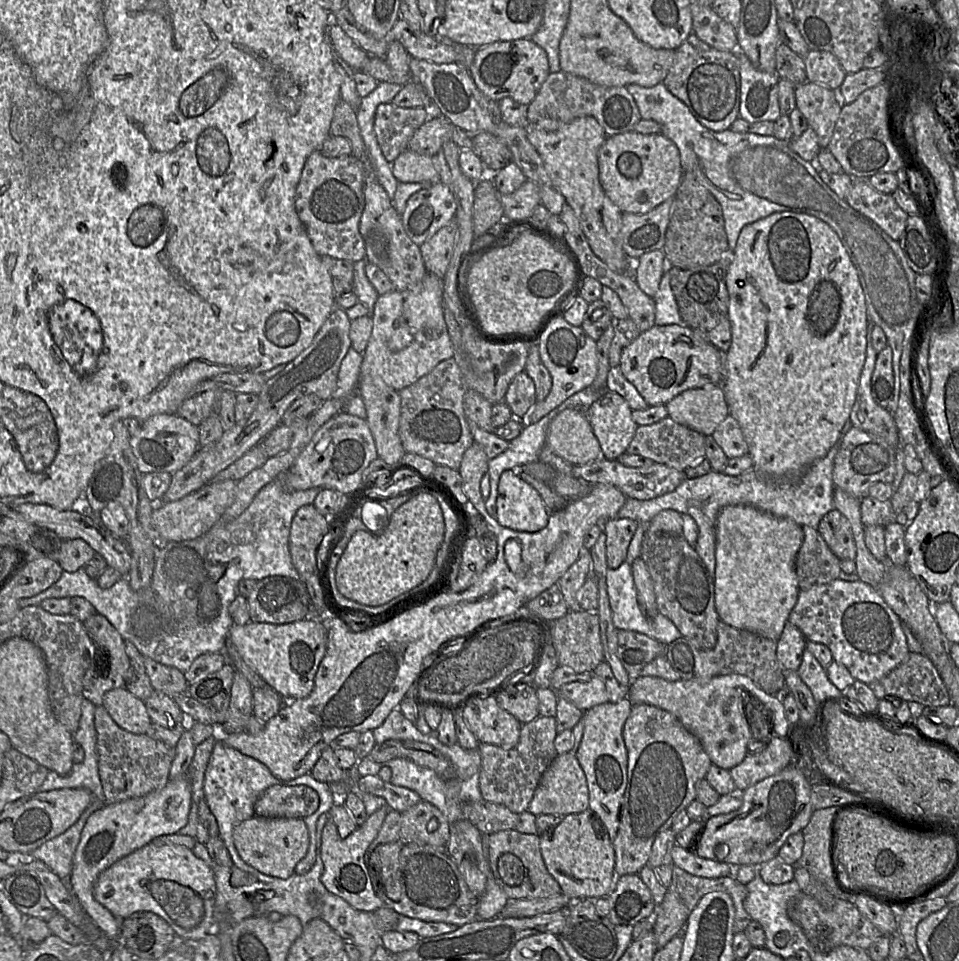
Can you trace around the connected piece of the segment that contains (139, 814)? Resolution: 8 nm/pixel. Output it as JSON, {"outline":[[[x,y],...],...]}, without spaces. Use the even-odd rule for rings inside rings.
{"outline":[[[181,775],[169,780],[161,789],[141,797],[105,804],[89,816],[73,856],[69,884],[86,915],[108,938],[119,938],[123,921],[119,923],[109,910],[95,900],[93,888],[98,876],[116,861],[155,838],[177,833],[187,824],[191,806],[192,785],[186,775]]]}

